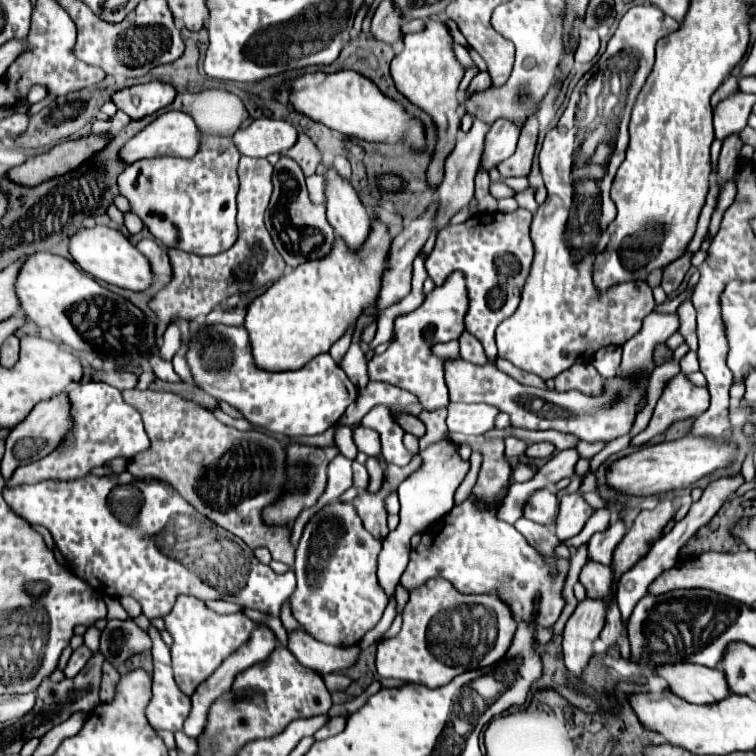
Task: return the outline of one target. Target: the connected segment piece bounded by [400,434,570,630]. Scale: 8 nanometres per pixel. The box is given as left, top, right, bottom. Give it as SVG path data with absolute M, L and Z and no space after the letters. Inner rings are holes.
M454 434L450 438L454 444L468 442L474 452L482 452L484 462L482 462L478 482L472 490L472 496L466 502L462 502L460 506L454 506L452 512L448 512L440 520L440 524L432 526L430 532L422 536L422 542L418 544L418 548L410 552L410 564L402 574L400 582L408 590L412 590L430 578L440 576L448 580L462 594L498 594L498 598L510 604L510 612L516 622L534 620L534 628L538 630L550 628L560 618L566 606L562 590L568 576L570 560L556 556L556 562L554 562L556 576L554 576L552 566L546 562L546 556L534 550L514 526L496 520L498 498L508 486L508 480L512 474L504 456L504 440L500 438L488 440L484 436L466 438L462 434ZM476 496L484 500L484 508L474 506Z

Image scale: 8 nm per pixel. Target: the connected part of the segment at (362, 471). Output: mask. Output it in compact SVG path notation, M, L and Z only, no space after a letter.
M352 462L352 472L354 472L354 488L358 490L358 492L362 492L362 490L366 490L366 484L368 484L368 472L366 472L366 468L362 466L362 464L358 464L358 462Z

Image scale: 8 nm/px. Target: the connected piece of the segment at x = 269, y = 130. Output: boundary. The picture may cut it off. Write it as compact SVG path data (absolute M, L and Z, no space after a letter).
M260 118L234 134L240 154L250 158L266 158L274 152L286 152L296 142L296 128L286 120Z

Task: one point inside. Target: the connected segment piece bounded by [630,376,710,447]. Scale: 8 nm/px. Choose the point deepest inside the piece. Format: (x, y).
(680, 400)

